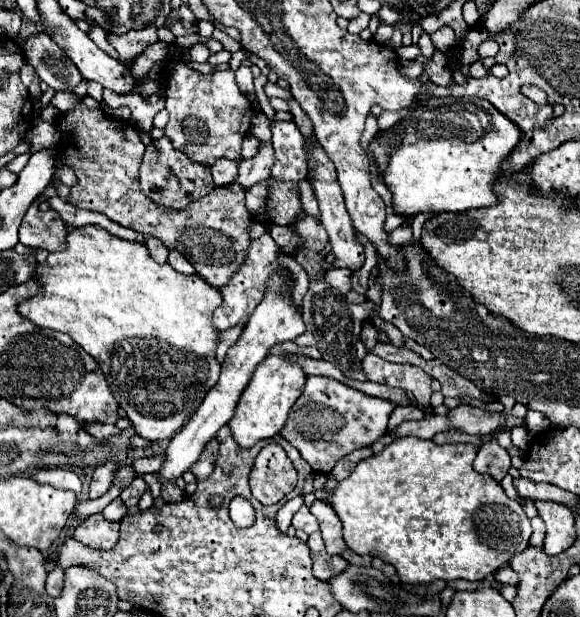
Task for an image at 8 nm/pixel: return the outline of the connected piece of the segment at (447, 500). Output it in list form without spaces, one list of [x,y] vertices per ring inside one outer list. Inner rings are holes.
[[[413,436],[397,438],[379,454],[357,464],[349,478],[341,480],[329,502],[343,524],[345,544],[355,554],[377,556],[395,566],[401,582],[427,584],[435,580],[483,580],[515,554],[529,546],[531,524],[523,508],[507,498],[503,488],[491,478],[471,468],[479,446],[473,444],[433,444]],[[451,470],[451,478],[437,476]]]

